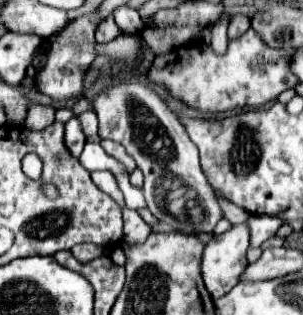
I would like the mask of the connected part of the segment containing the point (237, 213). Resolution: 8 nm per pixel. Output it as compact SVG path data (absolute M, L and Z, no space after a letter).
M217 193L217 199L219 199L219 203L221 203L221 207L223 207L223 213L225 213L225 219L229 219L233 225L237 225L237 223L245 223L247 221L247 211L243 211L243 209L239 209L239 207L235 207L233 203L227 203L219 193Z

